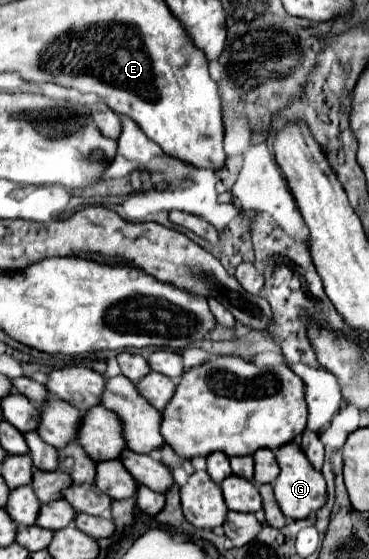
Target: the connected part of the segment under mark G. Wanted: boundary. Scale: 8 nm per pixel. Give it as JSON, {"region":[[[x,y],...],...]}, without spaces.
{"region":[[[295,443],[281,445],[275,455],[277,455],[277,463],[281,467],[279,477],[273,481],[277,503],[285,517],[307,519],[313,511],[317,511],[319,507],[325,505],[325,495],[327,495],[325,479],[323,479],[321,471],[313,471],[313,465],[309,463],[309,459],[305,459],[305,453]]]}

